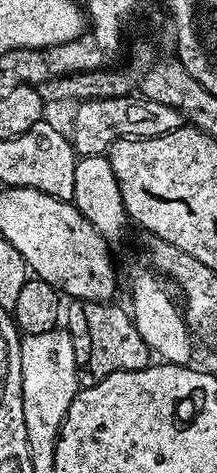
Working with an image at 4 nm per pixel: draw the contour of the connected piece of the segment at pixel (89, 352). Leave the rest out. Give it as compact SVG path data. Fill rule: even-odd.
M71 300L69 304L70 310L64 313L64 328L72 339L72 351L76 351L78 380L83 386L100 383L113 373L140 371L151 364L151 351L125 308L122 310L110 301Z

